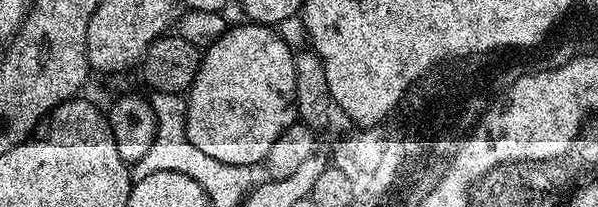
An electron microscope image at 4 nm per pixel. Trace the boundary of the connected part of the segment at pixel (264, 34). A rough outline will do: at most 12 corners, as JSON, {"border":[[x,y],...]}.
{"border":[[272,26],[204,47],[185,134],[256,167],[297,118],[294,51]]}

